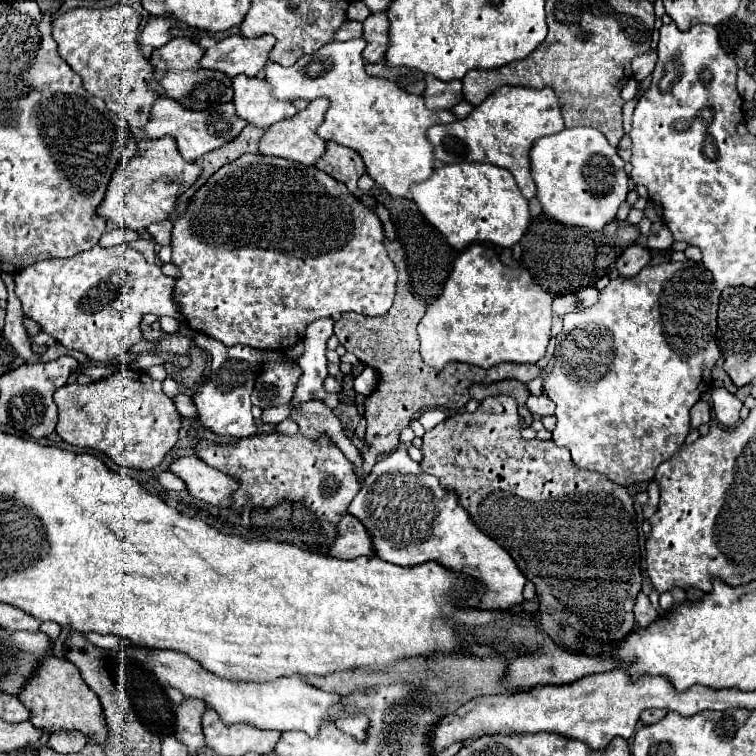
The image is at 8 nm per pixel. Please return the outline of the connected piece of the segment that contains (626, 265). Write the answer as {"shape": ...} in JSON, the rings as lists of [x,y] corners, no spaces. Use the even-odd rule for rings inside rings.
{"shape":[[[631,244],[617,260],[619,276],[623,276],[623,278],[635,276],[635,274],[639,274],[641,268],[647,266],[647,262],[649,262],[649,250],[641,248],[637,244]]]}

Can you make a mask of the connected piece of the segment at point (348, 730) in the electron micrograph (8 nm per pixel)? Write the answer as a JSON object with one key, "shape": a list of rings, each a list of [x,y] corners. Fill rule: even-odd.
{"shape":[[[343,712],[333,722],[335,722],[335,726],[339,730],[343,730],[345,734],[349,734],[353,740],[365,742],[367,730],[369,730],[369,716],[365,712],[359,712],[359,714],[347,714],[347,712]]]}

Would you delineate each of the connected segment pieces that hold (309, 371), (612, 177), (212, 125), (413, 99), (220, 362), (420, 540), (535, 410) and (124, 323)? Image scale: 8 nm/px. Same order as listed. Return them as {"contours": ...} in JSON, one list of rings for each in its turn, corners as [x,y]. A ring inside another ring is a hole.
{"contours":[[[[323,318],[313,322],[311,326],[307,326],[305,338],[303,338],[303,356],[299,358],[299,366],[303,370],[303,376],[299,380],[295,398],[291,400],[291,404],[295,402],[307,402],[307,400],[323,400],[329,408],[339,406],[339,398],[335,394],[327,394],[323,390],[323,380],[327,378],[327,358],[325,358],[325,344],[327,338],[333,334],[333,320],[331,318]]],[[[565,128],[553,136],[539,138],[531,146],[529,158],[543,214],[561,224],[603,230],[627,198],[629,176],[623,170],[625,162],[619,158],[617,148],[595,128]]],[[[159,96],[159,98],[155,98],[155,102],[151,106],[149,120],[141,128],[141,134],[143,134],[145,140],[157,140],[161,136],[173,136],[177,140],[177,148],[179,148],[181,156],[187,162],[195,162],[203,154],[223,146],[225,142],[231,142],[245,126],[247,126],[247,122],[237,118],[233,104],[215,106],[211,110],[203,110],[203,112],[191,112],[183,106],[177,106],[175,100]]],[[[363,38],[357,40],[347,40],[347,42],[331,42],[321,46],[315,54],[299,58],[293,66],[281,66],[277,62],[267,62],[265,64],[265,80],[271,86],[271,96],[277,100],[315,100],[315,98],[327,98],[329,100],[329,110],[323,120],[323,124],[317,128],[319,138],[323,140],[333,140],[337,144],[343,144],[357,154],[361,154],[367,174],[383,186],[391,196],[395,198],[405,198],[409,194],[409,186],[415,182],[423,182],[433,174],[433,150],[431,144],[427,142],[427,128],[435,124],[451,124],[457,118],[449,110],[429,110],[423,102],[421,96],[407,94],[395,82],[389,82],[385,78],[373,78],[365,72],[365,62],[361,58],[361,52],[365,48]]],[[[203,334],[195,336],[195,344],[203,350],[207,350],[213,358],[213,374],[211,378],[205,382],[203,388],[199,388],[199,392],[195,394],[193,402],[199,410],[197,416],[197,426],[207,426],[217,434],[227,434],[227,436],[253,436],[257,434],[257,426],[253,418],[251,408],[251,392],[255,388],[255,380],[261,374],[263,364],[267,362],[267,354],[261,354],[259,350],[251,348],[251,346],[233,346],[227,348],[221,342],[203,338]]],[[[397,448],[393,454],[389,454],[385,460],[377,462],[371,470],[371,474],[365,478],[363,488],[355,496],[355,500],[349,506],[349,514],[361,518],[361,522],[367,526],[369,534],[373,534],[375,542],[375,554],[385,560],[399,566],[417,566],[429,560],[439,562],[441,566],[465,572],[473,576],[475,580],[481,580],[485,586],[485,594],[481,596],[481,606],[485,610],[509,610],[513,606],[519,606],[523,602],[523,586],[527,578],[519,572],[513,558],[489,536],[485,536],[469,518],[469,514],[457,504],[455,492],[445,492],[435,476],[423,474],[419,470],[419,464],[413,462],[407,454],[407,450]]],[[[541,394],[541,396],[529,396],[527,408],[529,408],[531,414],[535,414],[535,416],[539,416],[539,418],[551,416],[551,414],[555,412],[555,404],[553,404],[545,394]]],[[[129,244],[115,248],[95,246],[71,258],[37,262],[35,266],[29,266],[27,270],[15,274],[15,294],[23,304],[25,316],[35,320],[43,332],[55,336],[55,340],[65,348],[83,352],[91,362],[109,362],[127,352],[133,344],[147,342],[139,328],[145,314],[181,316],[177,306],[171,302],[173,286],[175,280],[171,276],[165,276],[157,264],[147,264],[145,258]]]]}

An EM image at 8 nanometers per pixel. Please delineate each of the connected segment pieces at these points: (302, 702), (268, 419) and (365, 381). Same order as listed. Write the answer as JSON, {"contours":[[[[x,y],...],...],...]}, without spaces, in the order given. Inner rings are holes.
{"contours":[[[[123,640],[123,644],[127,644],[127,650],[129,654],[135,654],[139,662],[143,662],[149,670],[155,672],[155,676],[163,682],[163,684],[169,684],[173,688],[177,688],[183,696],[187,698],[197,698],[197,700],[203,700],[207,706],[211,706],[219,718],[225,722],[225,724],[249,724],[253,728],[259,728],[259,730],[279,730],[279,732],[285,732],[285,730],[301,730],[305,732],[309,738],[315,738],[319,732],[321,732],[321,724],[325,724],[329,720],[329,710],[339,706],[343,702],[343,696],[339,694],[331,694],[331,692],[323,692],[319,688],[313,688],[309,684],[303,682],[303,678],[299,678],[297,674],[295,676],[283,676],[283,678],[275,678],[275,680],[267,680],[267,682],[243,682],[243,680],[227,680],[227,678],[219,678],[215,674],[211,674],[209,670],[205,670],[199,662],[195,662],[193,658],[189,658],[187,654],[179,654],[179,652],[173,652],[173,650],[147,650],[147,648],[139,648],[139,650],[133,650],[129,642]]],[[[291,404],[267,410],[267,412],[261,414],[261,422],[265,422],[265,424],[279,424],[279,422],[283,422],[289,416],[289,410],[291,410]]],[[[373,368],[363,370],[363,372],[361,372],[361,374],[355,378],[353,388],[355,388],[359,394],[369,396],[369,394],[371,394],[371,392],[377,388],[377,372],[375,372]]]]}

